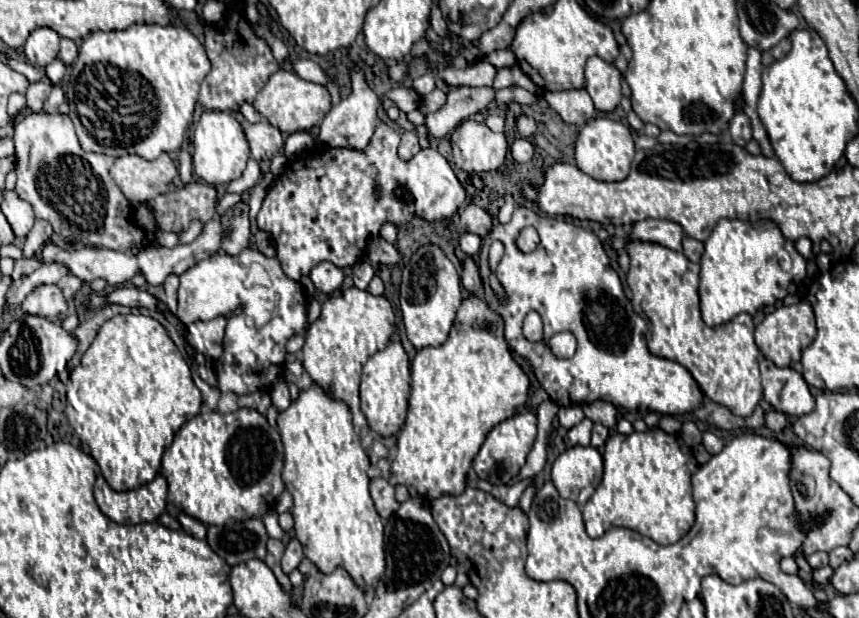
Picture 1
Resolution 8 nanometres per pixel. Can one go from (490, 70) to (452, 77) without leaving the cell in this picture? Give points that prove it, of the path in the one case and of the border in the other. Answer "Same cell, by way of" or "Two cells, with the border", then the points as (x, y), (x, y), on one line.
Same cell, by way of (471, 77)

